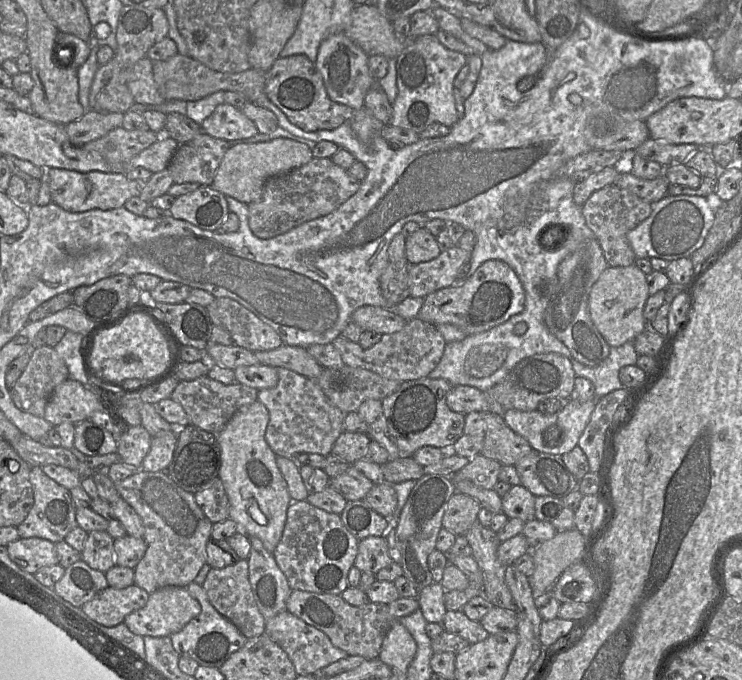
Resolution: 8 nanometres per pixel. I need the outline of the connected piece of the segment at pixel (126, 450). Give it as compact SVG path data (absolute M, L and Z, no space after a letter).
M129 426L118 438L117 454L125 464L141 470L141 464L147 455L152 436L142 426Z

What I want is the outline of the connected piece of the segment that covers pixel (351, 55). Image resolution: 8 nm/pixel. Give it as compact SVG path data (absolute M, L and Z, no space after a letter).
M344 32L329 36L320 45L315 65L320 72L329 98L346 105L354 111L364 108L364 99L375 84L369 65L369 56Z

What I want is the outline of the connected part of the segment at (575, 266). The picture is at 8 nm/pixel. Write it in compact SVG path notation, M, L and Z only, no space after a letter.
M596 238L581 243L559 264L557 295L544 314L544 323L549 331L566 345L573 358L591 368L600 365L609 356L611 348L595 327L588 308L590 290L607 267Z

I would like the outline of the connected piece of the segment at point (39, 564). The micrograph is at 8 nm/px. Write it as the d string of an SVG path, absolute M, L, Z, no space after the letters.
M18 538L10 542L6 548L11 560L31 574L35 574L45 566L56 565L59 562L55 543L47 539Z

